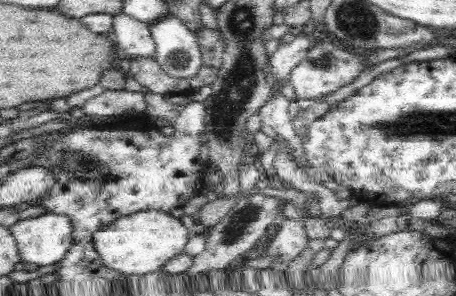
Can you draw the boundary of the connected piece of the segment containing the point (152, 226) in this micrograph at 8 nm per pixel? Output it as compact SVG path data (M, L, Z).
M145 210L121 216L112 223L105 224L92 236L92 245L107 269L132 277L145 276L161 268L172 256L182 252L191 234L169 213L159 210Z

